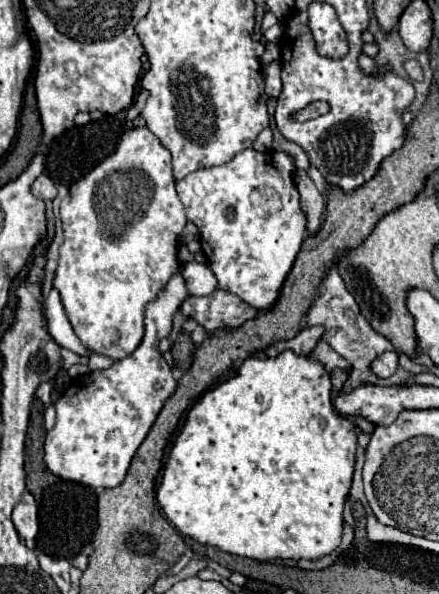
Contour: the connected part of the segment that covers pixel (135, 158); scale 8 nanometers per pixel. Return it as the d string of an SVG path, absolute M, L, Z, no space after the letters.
M136 127L136 129L126 131L122 135L116 151L110 157L106 157L100 165L96 165L86 177L82 177L80 181L76 181L70 187L66 199L60 205L60 219L62 219L62 227L64 227L64 241L60 245L60 261L58 261L58 269L56 269L56 277L54 277L54 287L60 291L68 321L86 349L90 349L92 353L98 353L98 355L106 355L114 361L124 359L128 353L132 353L136 349L136 345L140 345L140 337L144 337L144 309L146 309L146 305L150 301L154 301L164 291L170 277L180 271L178 235L182 233L182 229L186 225L186 213L184 213L184 205L178 199L176 189L174 189L174 177L172 177L168 149L164 149L164 145L160 145L160 139L148 127Z

